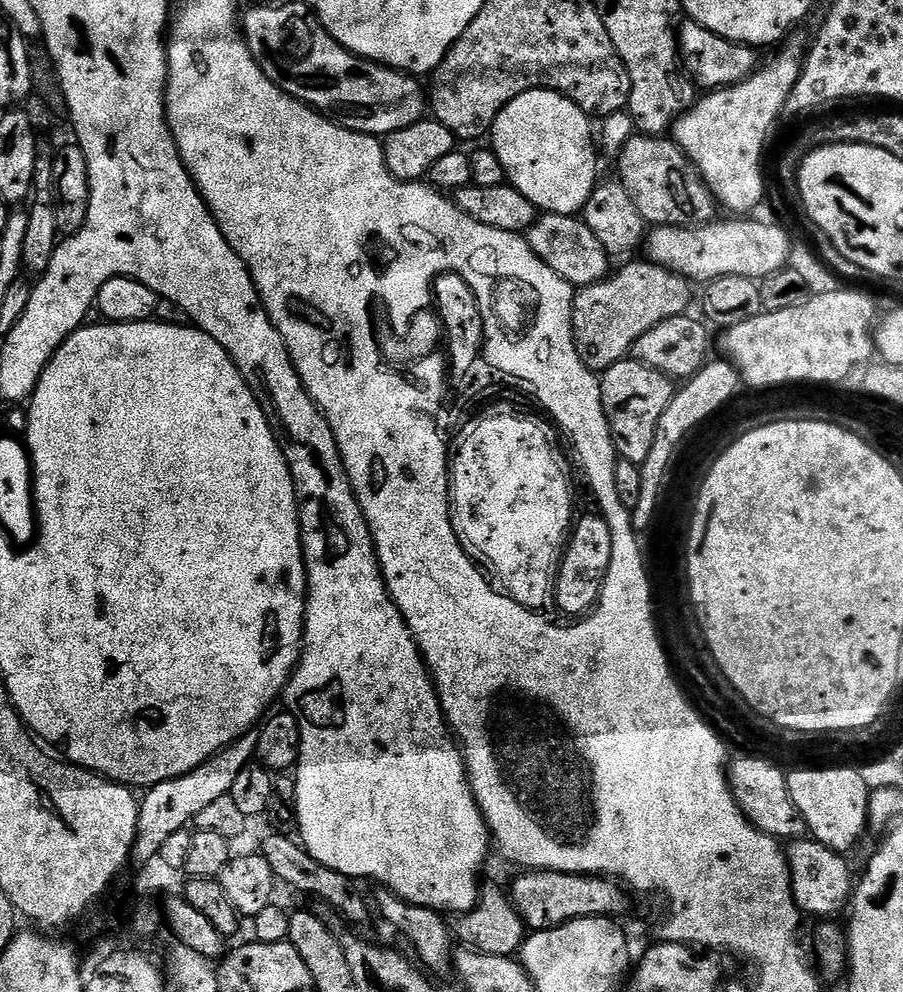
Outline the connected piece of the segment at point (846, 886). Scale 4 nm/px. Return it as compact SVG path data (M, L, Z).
M811 838L793 840L787 845L788 865L792 875L792 896L801 913L816 918L836 918L840 911L845 911L854 892L854 872L848 869L843 855Z

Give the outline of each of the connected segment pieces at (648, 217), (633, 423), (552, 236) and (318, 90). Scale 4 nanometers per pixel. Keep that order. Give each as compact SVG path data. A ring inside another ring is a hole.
M633 134L622 146L618 161L618 183L625 188L631 201L637 206L645 225L658 228L694 228L697 224L710 224L717 219L718 205L712 197L712 191L675 140Z
M625 358L610 366L600 376L600 389L604 413L616 441L617 457L635 464L644 464L646 454L650 454L658 422L673 398L673 381L650 366Z
M553 212L537 215L526 233L526 239L530 250L534 250L539 260L546 262L546 266L550 266L550 270L554 270L558 278L562 278L577 289L606 280L610 275L610 267L608 268L610 255L579 215L563 216Z
M302 2L296 4L264 4L261 8L252 8L248 13L242 16L242 31L244 41L248 43L250 54L254 58L254 62L258 62L258 66L262 70L262 74L266 74L266 78L270 78L270 82L274 82L274 86L278 86L286 94L290 94L295 100L301 100L303 104L310 108L316 109L318 112L324 113L325 116L336 121L343 128L349 128L355 132L365 132L367 136L375 136L383 138L389 136L394 130L402 130L406 126L414 126L414 122L425 119L426 116L426 92L420 89L421 81L417 77L410 76L406 72L398 72L395 68L390 68L386 64L378 64L375 60L366 60L363 56L356 56L349 50L343 48L342 45L324 29L324 25L316 18L316 13L312 9L306 7Z

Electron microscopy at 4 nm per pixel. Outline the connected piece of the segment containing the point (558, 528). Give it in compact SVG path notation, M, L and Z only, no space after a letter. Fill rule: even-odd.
M490 412L484 416L476 416L468 428L464 428L464 436L460 436L460 456L456 456L456 528L460 528L460 540L468 544L468 554L476 552L476 556L488 556L498 566L496 584L504 588L504 592L512 592L516 600L524 600L524 604L540 604L547 609L554 600L554 589L557 580L557 571L560 564L556 560L560 535L564 533L564 524L568 524L568 488L565 477L567 470L558 448L548 448L553 436L548 433L548 428L540 424L540 420L532 420L532 413L528 412L524 418L490 418Z

